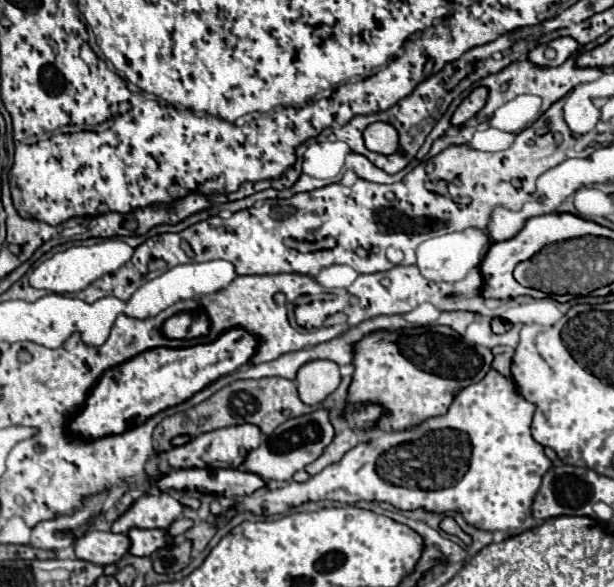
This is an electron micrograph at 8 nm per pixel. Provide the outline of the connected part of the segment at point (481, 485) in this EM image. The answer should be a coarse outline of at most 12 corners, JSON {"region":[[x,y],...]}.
{"region":[[491,369],[239,511],[385,501],[511,535],[551,467]]}

